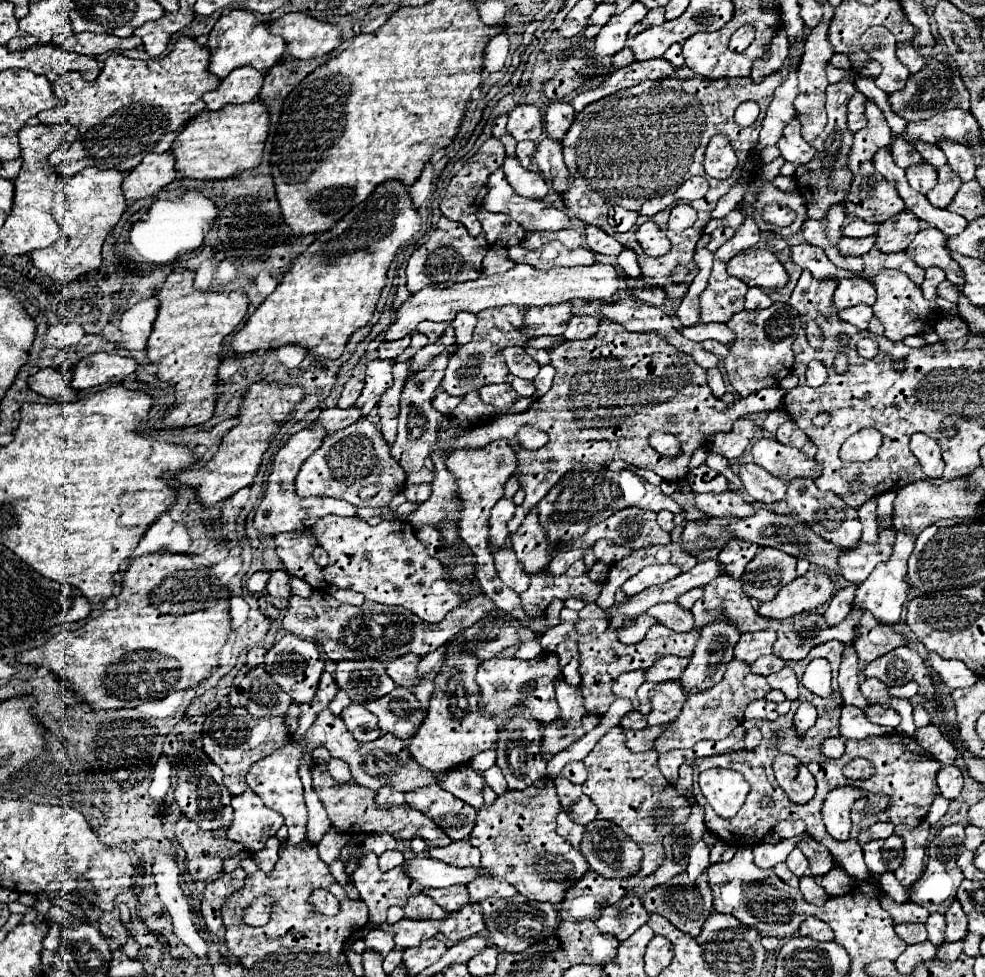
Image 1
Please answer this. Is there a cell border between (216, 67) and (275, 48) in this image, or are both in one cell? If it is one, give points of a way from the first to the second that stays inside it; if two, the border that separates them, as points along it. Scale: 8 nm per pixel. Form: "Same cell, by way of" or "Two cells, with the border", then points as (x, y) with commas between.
Same cell, by way of (262, 51)

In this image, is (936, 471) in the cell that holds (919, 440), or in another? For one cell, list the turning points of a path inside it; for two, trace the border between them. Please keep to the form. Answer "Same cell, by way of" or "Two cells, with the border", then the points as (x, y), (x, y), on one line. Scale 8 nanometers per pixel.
Same cell, by way of (925, 457)

